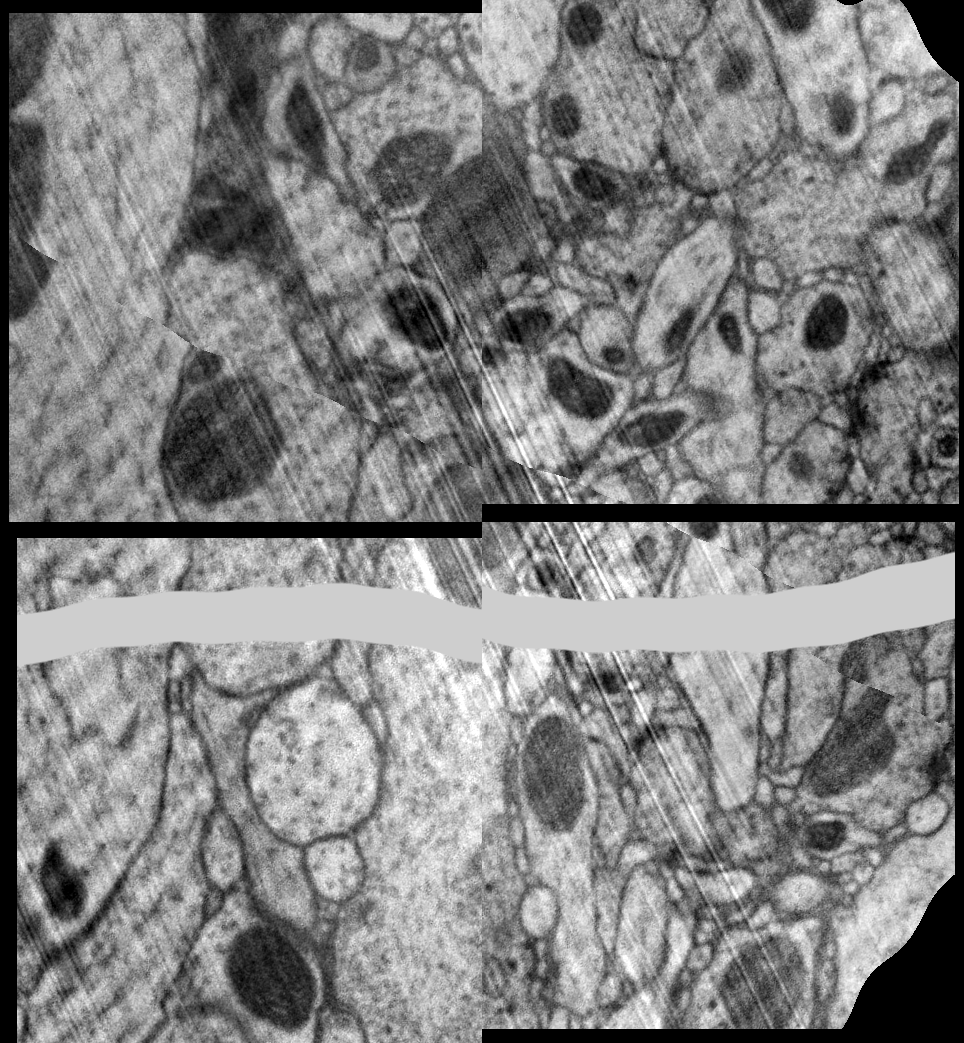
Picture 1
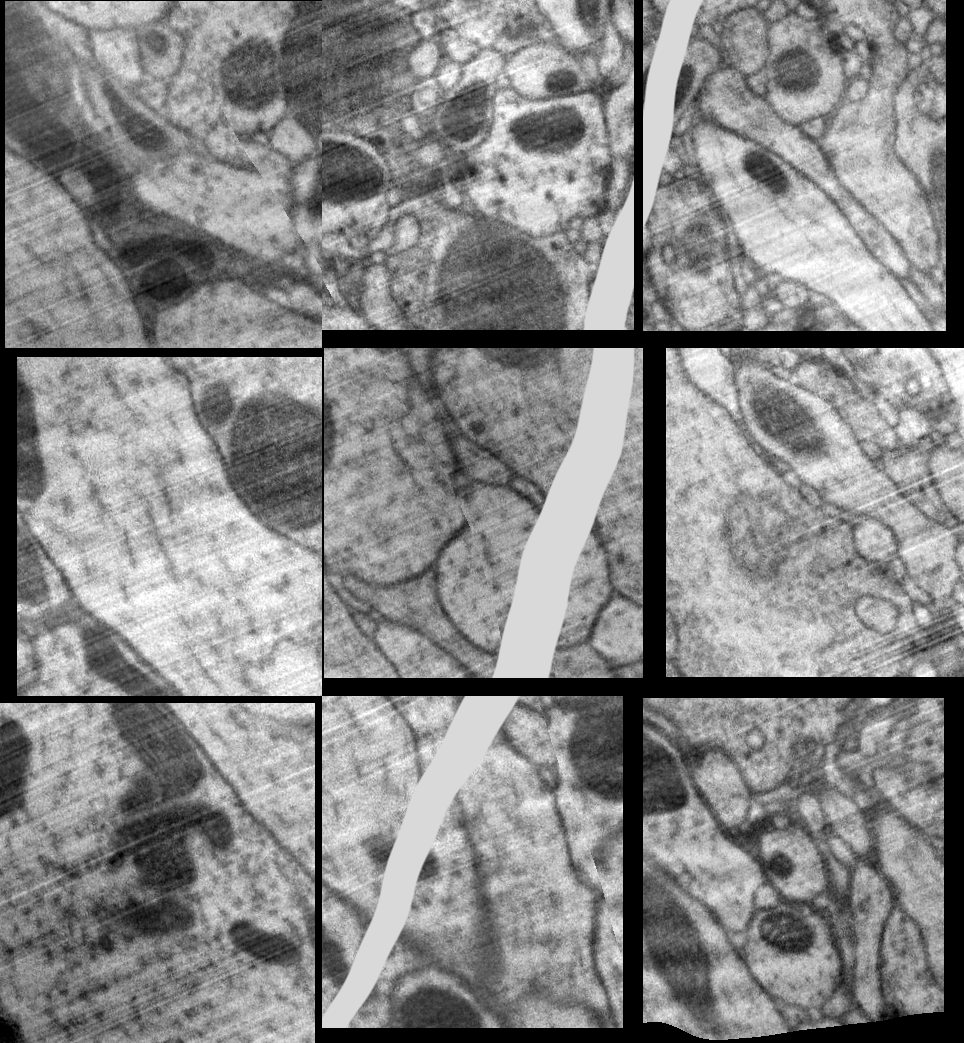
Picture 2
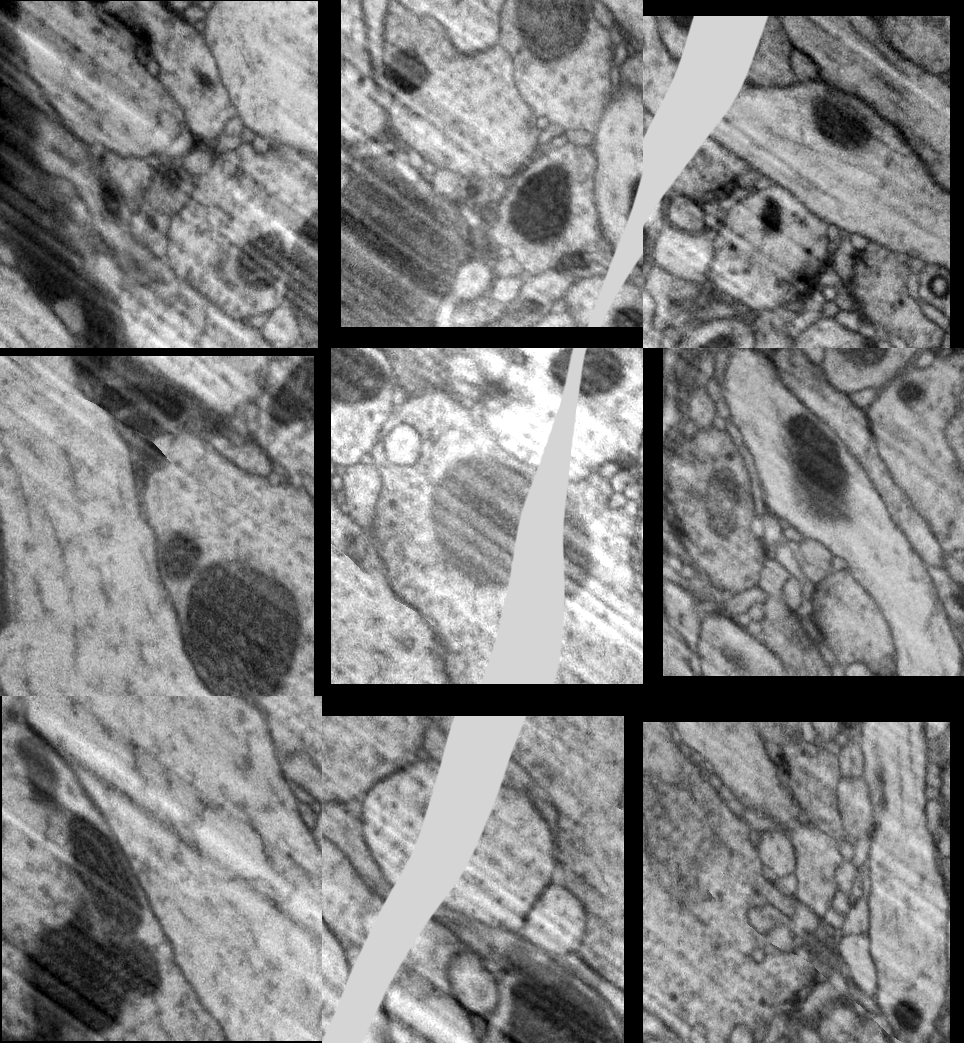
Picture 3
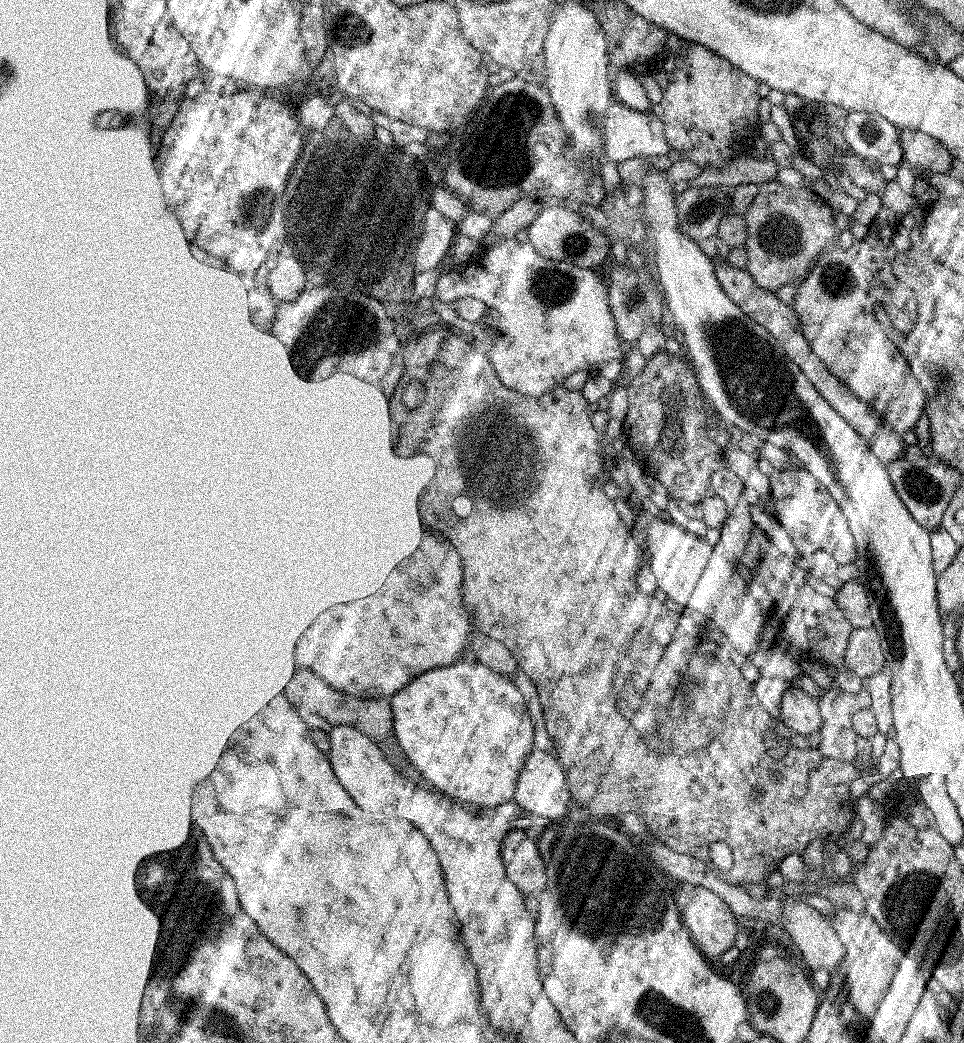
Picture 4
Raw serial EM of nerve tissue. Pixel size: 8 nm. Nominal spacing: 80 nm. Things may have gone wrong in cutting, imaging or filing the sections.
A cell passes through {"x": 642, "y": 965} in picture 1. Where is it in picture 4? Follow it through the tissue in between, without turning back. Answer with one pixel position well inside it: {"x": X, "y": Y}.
{"x": 865, "y": 656}

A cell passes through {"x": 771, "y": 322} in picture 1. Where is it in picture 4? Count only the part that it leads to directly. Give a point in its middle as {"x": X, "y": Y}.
{"x": 629, "y": 133}

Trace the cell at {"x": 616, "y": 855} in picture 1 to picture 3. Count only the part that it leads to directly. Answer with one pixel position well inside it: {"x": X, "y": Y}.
{"x": 784, "y": 634}

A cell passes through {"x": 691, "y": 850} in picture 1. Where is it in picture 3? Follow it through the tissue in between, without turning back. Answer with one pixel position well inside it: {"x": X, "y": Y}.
{"x": 856, "y": 631}

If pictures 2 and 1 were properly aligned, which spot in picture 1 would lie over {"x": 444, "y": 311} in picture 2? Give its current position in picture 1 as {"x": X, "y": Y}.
{"x": 431, "y": 496}

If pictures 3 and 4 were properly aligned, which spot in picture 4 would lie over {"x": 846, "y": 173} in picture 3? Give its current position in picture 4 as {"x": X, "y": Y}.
{"x": 770, "y": 30}

